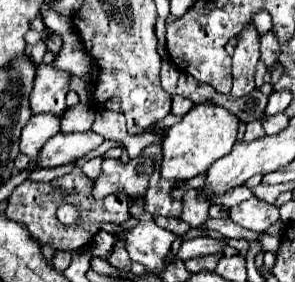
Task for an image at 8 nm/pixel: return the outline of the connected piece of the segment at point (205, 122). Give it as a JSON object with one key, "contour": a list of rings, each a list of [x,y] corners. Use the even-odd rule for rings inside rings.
{"contour":[[[208,101],[208,103],[196,103],[180,123],[172,125],[164,137],[162,143],[162,179],[170,181],[186,181],[196,177],[198,173],[206,173],[208,167],[230,153],[232,145],[236,143],[236,133],[240,127],[240,119],[232,115],[228,109]]]}

